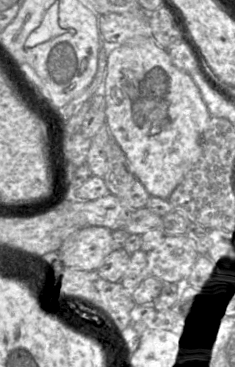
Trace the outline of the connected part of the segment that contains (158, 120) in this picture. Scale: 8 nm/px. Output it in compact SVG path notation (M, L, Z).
M134 37L122 45L110 47L103 82L105 123L111 136L125 153L135 178L148 193L168 199L201 156L200 137L206 130L211 115L199 88L189 73L173 65L168 51L152 37Z

